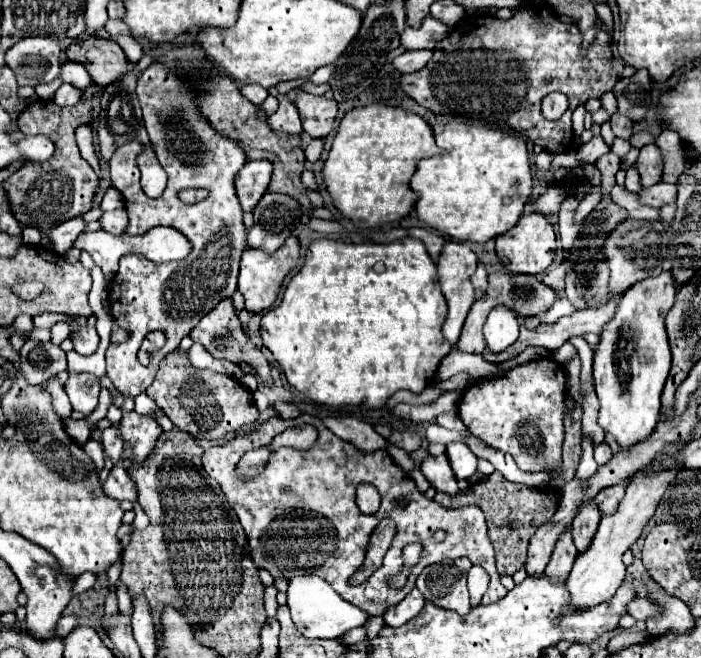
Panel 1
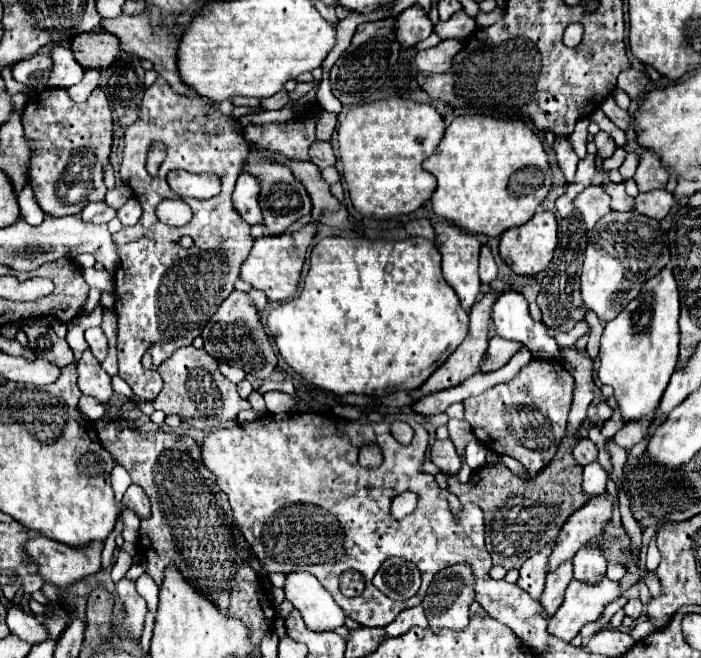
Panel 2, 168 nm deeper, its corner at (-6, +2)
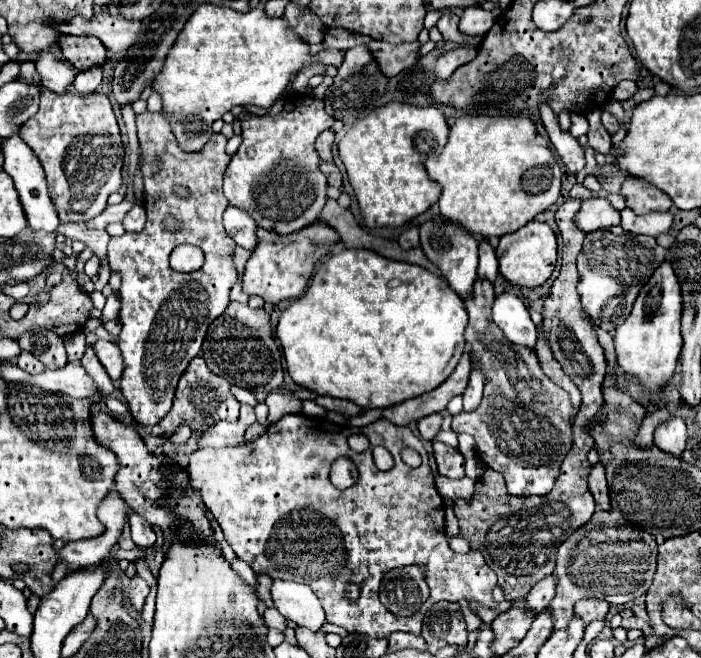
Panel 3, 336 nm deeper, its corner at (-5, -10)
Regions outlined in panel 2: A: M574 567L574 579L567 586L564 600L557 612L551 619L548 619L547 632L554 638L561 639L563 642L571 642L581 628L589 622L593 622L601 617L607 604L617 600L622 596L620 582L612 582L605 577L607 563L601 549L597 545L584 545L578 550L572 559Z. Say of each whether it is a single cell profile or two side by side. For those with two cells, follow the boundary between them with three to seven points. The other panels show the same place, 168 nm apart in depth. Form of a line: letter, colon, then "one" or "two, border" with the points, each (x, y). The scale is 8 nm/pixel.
A: two, border (604, 577), (595, 584), (587, 584), (573, 579)

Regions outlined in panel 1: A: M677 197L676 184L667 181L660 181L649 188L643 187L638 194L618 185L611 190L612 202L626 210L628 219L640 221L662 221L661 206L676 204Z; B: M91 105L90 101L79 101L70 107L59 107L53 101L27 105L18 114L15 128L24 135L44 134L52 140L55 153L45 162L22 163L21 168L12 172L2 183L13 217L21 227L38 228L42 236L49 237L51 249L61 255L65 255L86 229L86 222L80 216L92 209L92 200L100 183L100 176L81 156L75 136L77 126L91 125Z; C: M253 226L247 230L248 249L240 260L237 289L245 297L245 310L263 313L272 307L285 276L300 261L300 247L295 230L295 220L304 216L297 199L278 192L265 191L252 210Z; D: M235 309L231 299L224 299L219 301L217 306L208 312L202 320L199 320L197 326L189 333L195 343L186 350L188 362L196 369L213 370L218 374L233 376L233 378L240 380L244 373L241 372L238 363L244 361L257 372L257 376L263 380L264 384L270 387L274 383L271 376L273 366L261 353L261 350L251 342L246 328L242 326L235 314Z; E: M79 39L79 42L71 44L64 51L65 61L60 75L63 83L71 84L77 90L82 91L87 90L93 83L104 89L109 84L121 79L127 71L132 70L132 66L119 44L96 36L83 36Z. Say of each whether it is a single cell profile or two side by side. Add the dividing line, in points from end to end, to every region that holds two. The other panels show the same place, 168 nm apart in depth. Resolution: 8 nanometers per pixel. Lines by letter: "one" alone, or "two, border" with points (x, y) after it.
A: two, border (638, 194), (638, 198), (644, 204), (659, 209)
B: two, border (79, 217), (75, 216), (59, 222), (47, 235)
C: two, border (294, 235), (292, 234), (272, 253), (267, 253), (261, 249), (248, 248)
D: two, border (195, 343), (199, 343), (214, 357), (223, 358), (237, 364)
E: two, border (65, 60), (78, 61), (86, 69), (93, 82)

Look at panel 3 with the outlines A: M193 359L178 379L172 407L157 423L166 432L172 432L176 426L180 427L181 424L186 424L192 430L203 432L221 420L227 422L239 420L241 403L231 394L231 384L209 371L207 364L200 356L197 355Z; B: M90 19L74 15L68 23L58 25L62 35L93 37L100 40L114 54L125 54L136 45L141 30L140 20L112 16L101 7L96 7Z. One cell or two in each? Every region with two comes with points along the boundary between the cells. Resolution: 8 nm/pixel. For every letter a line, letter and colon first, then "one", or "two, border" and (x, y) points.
A: one
B: one

